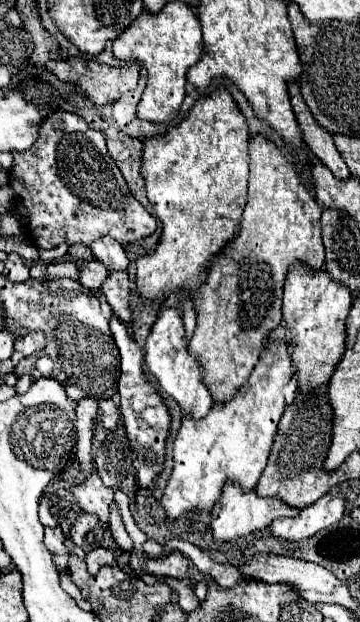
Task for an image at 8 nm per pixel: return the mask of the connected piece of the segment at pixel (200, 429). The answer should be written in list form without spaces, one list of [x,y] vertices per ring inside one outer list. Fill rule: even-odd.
[[[287,341],[263,345],[259,361],[245,385],[231,401],[215,403],[203,419],[185,415],[173,447],[173,473],[161,497],[161,505],[171,521],[193,509],[213,509],[221,497],[225,481],[237,481],[243,489],[253,489],[267,465],[267,457],[277,433],[277,423],[285,409],[283,387],[293,375]]]

